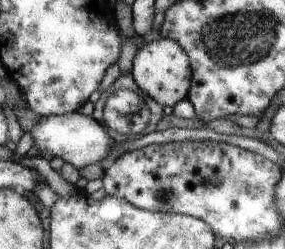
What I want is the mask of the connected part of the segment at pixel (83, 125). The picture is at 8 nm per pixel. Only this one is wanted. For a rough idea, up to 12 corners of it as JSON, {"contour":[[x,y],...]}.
{"contour":[[42,116],[34,150],[77,169],[100,163],[119,143],[92,116]]}

